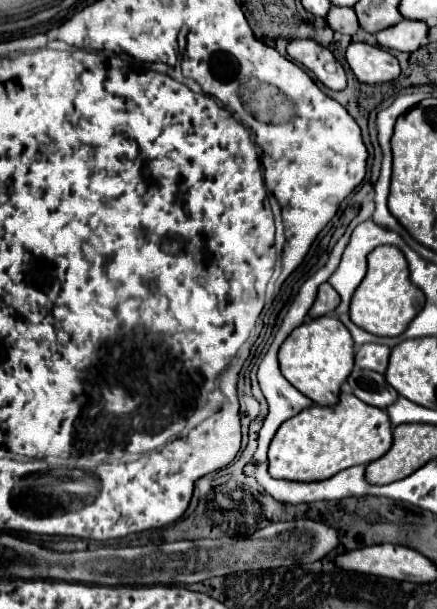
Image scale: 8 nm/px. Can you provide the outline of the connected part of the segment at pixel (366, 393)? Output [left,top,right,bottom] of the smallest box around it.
[347,369,397,409]

